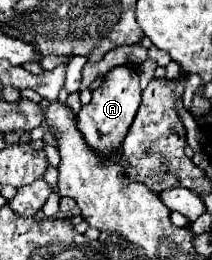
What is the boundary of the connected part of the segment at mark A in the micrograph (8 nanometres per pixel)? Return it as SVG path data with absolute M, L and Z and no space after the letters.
M115 66L103 76L101 86L93 90L91 102L79 110L77 126L85 136L87 144L93 150L99 150L101 156L107 156L109 150L117 152L117 148L121 148L121 142L137 114L139 104L141 104L141 88L137 70L133 66Z

